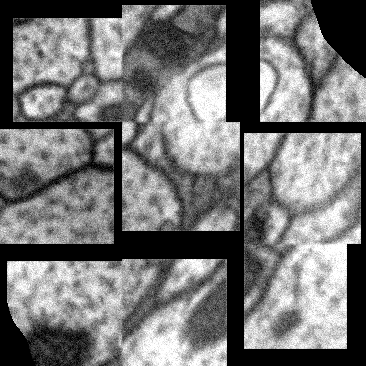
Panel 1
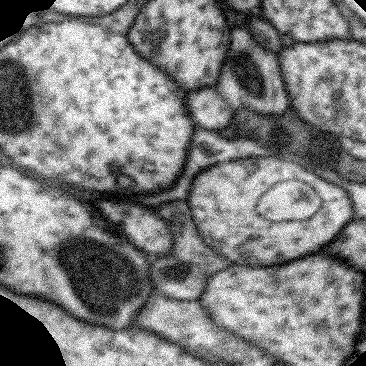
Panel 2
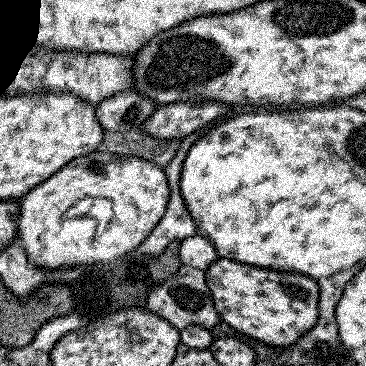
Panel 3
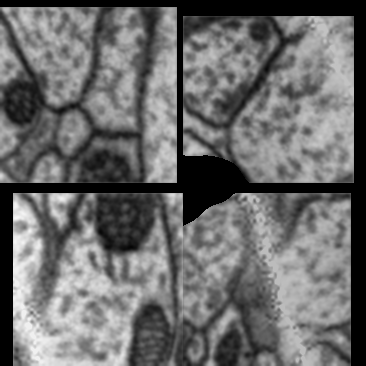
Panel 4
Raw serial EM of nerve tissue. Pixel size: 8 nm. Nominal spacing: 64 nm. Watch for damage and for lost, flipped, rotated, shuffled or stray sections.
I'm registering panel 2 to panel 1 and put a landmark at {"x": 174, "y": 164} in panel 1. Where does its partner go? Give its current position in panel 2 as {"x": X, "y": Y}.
{"x": 190, "y": 177}

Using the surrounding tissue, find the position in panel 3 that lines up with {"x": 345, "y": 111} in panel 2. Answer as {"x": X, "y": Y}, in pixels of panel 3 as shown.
{"x": 100, "y": 347}

